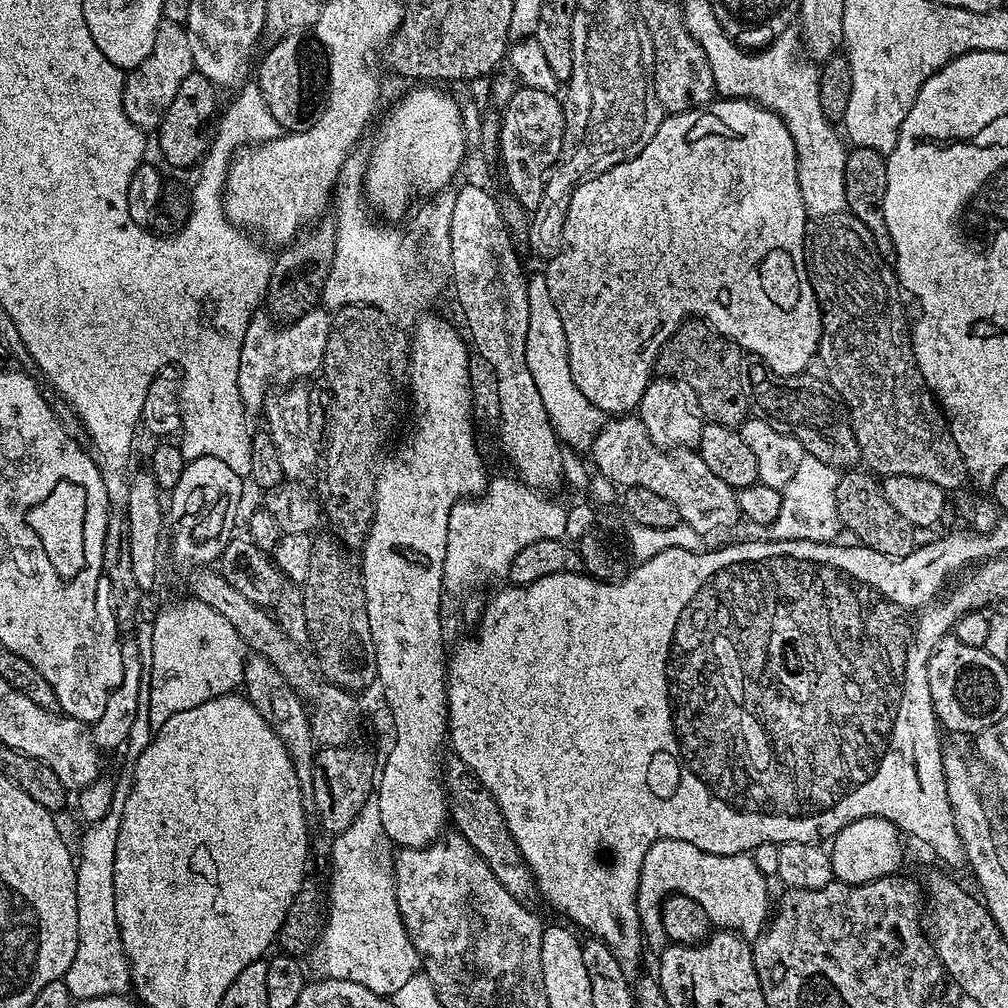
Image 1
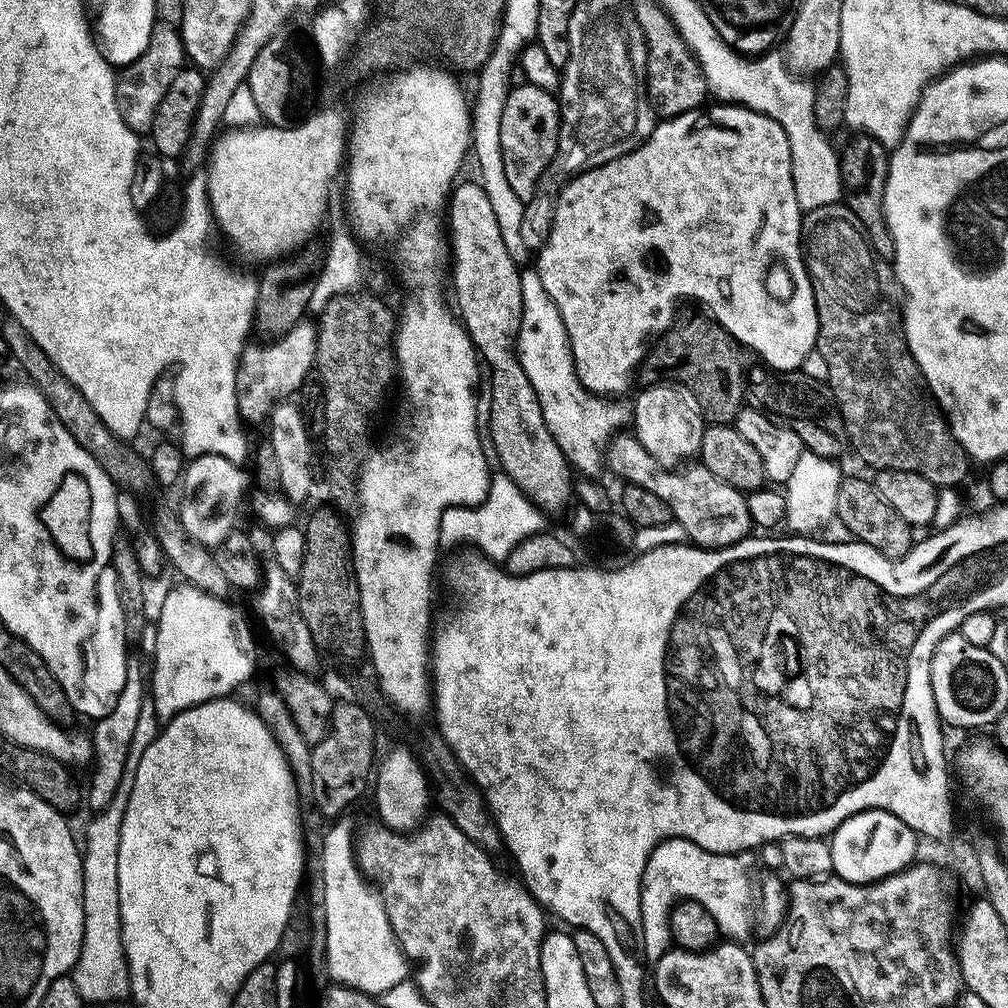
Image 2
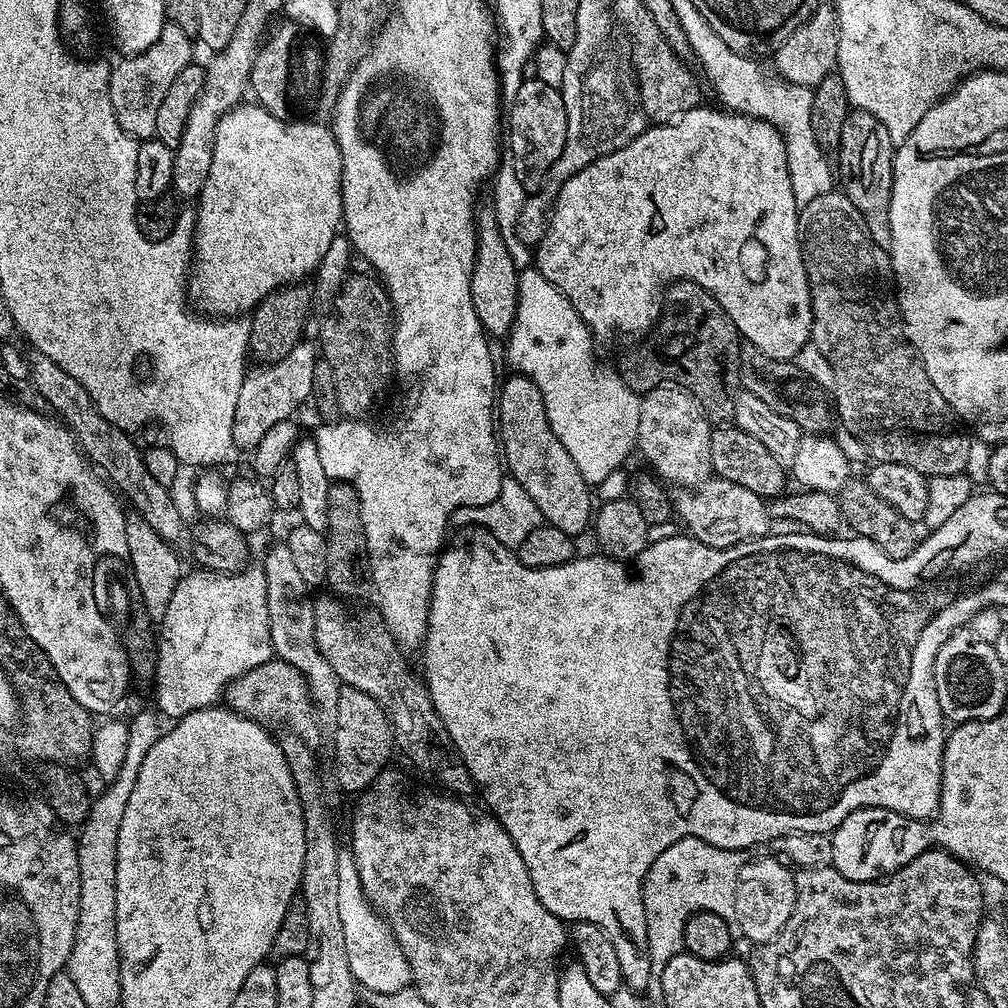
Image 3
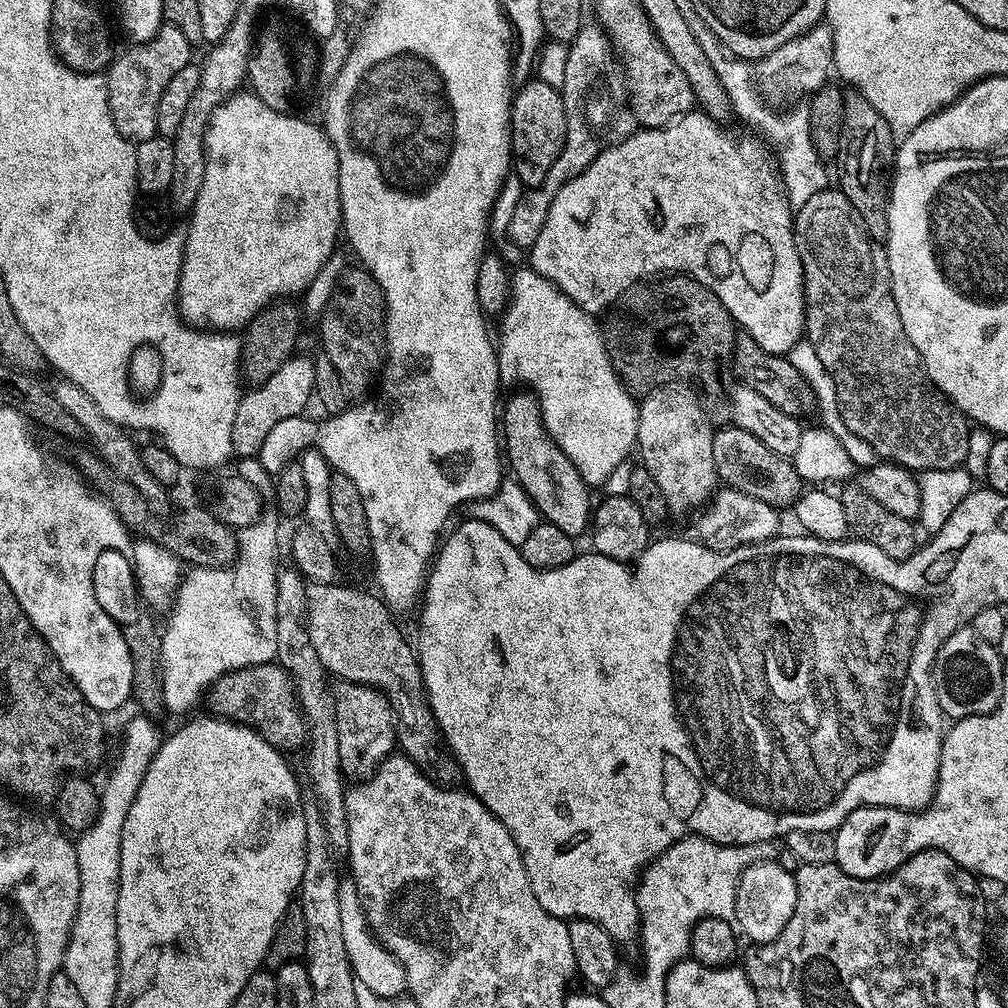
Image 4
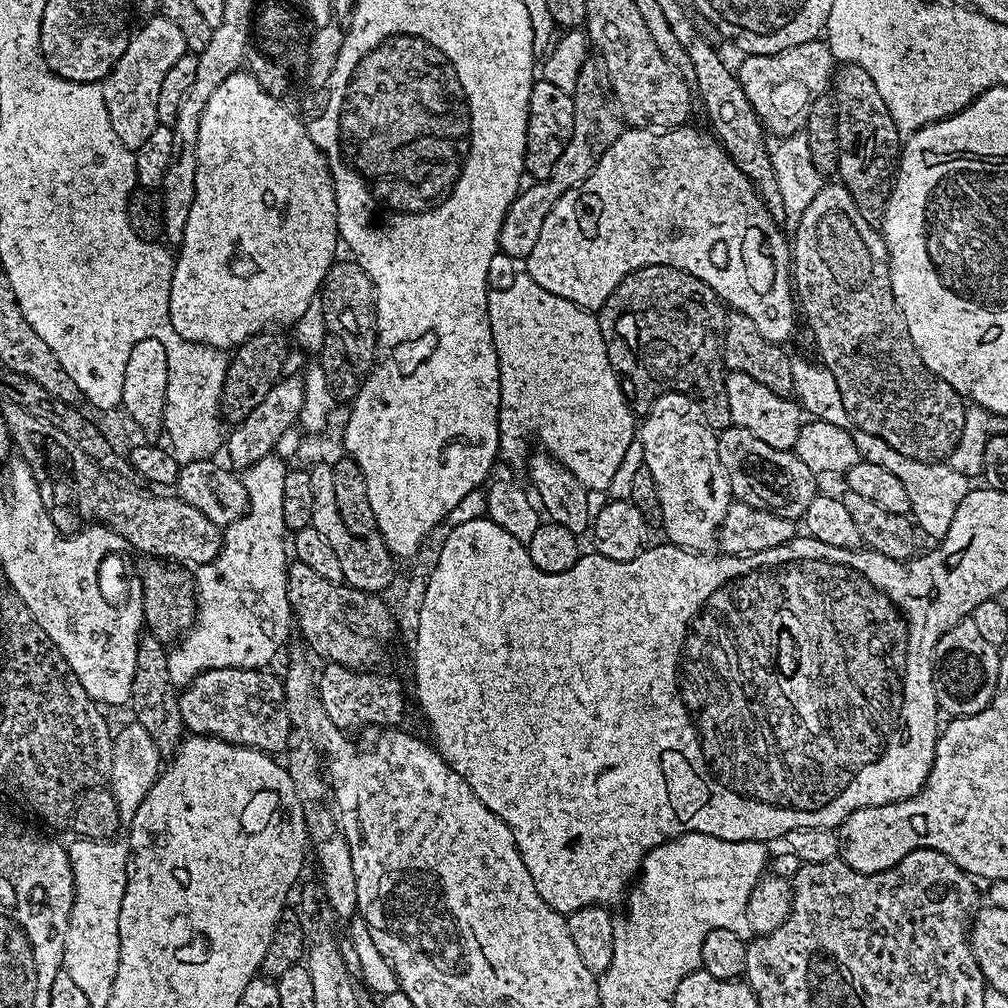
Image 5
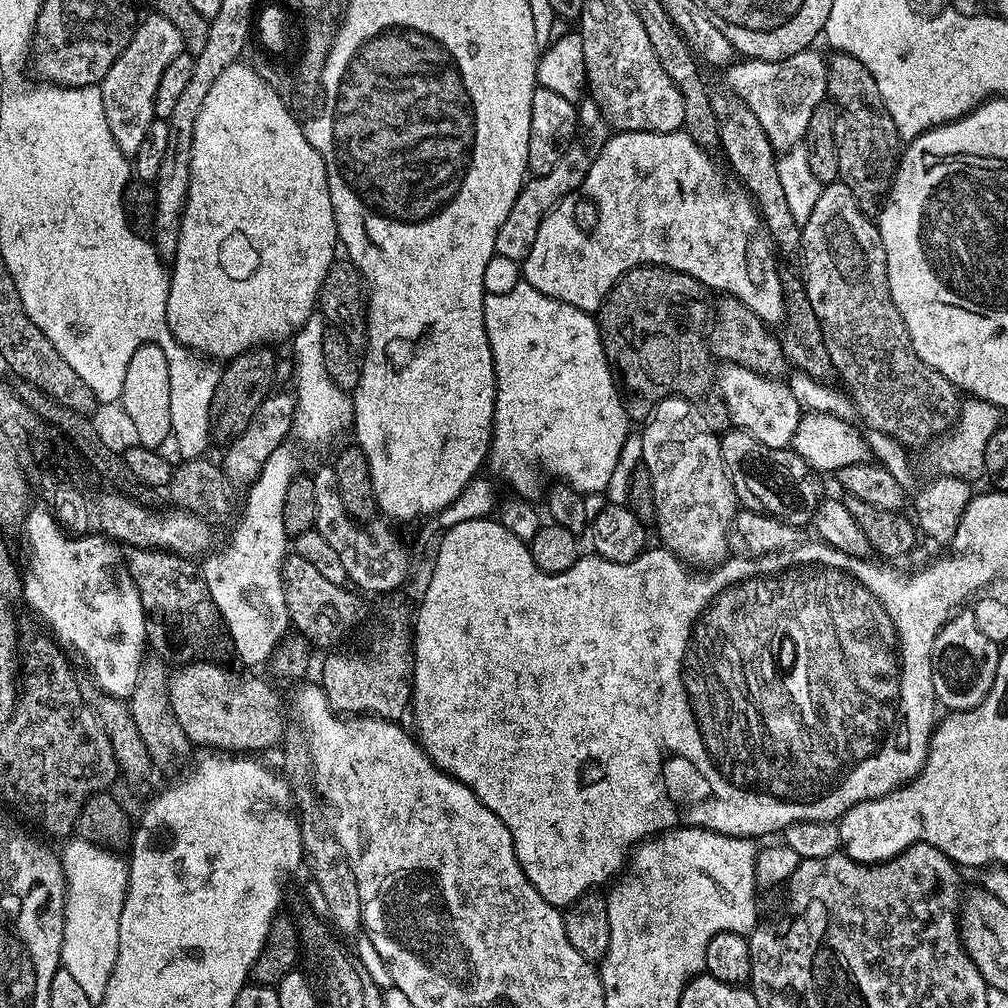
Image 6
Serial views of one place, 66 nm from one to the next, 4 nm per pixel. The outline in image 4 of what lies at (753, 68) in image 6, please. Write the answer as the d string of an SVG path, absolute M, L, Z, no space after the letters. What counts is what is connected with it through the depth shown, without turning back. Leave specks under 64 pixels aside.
M827 26L811 28L801 36L795 36L790 42L778 46L770 55L759 61L760 76L758 72L758 88L763 99L772 100L800 100L811 97L813 92L823 88L829 83L834 72L834 42L832 30Z

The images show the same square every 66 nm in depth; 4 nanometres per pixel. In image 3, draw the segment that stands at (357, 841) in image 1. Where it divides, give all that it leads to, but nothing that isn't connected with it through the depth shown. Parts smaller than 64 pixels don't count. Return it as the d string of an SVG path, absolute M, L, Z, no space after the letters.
M341 851L338 858L338 919L342 922L342 938L346 938L346 958L350 958L350 974L354 974L360 988L369 988L382 994L394 994L394 990L402 990L412 984L412 971L406 954L400 949L400 943L389 930L388 923L366 898L362 890L362 878L358 878L356 856L347 851Z

